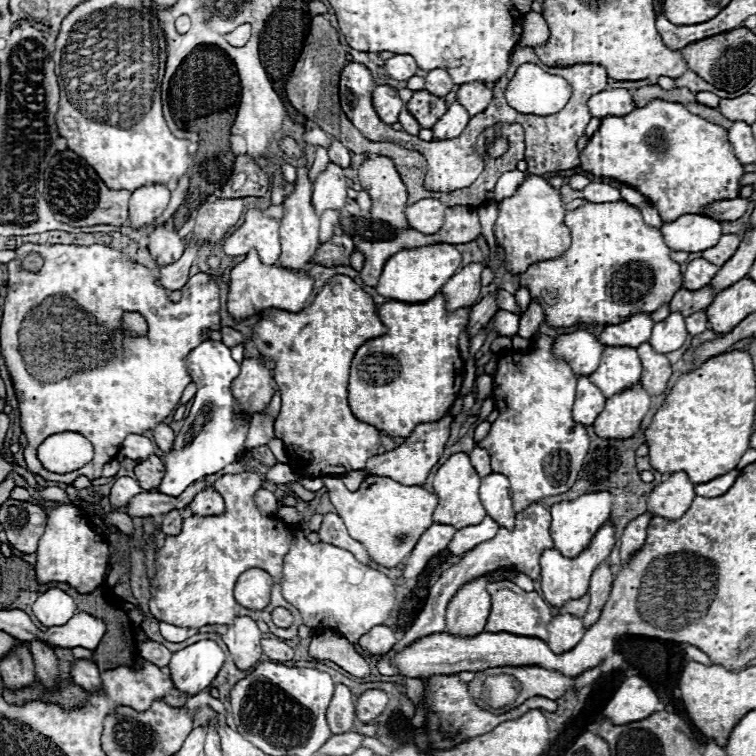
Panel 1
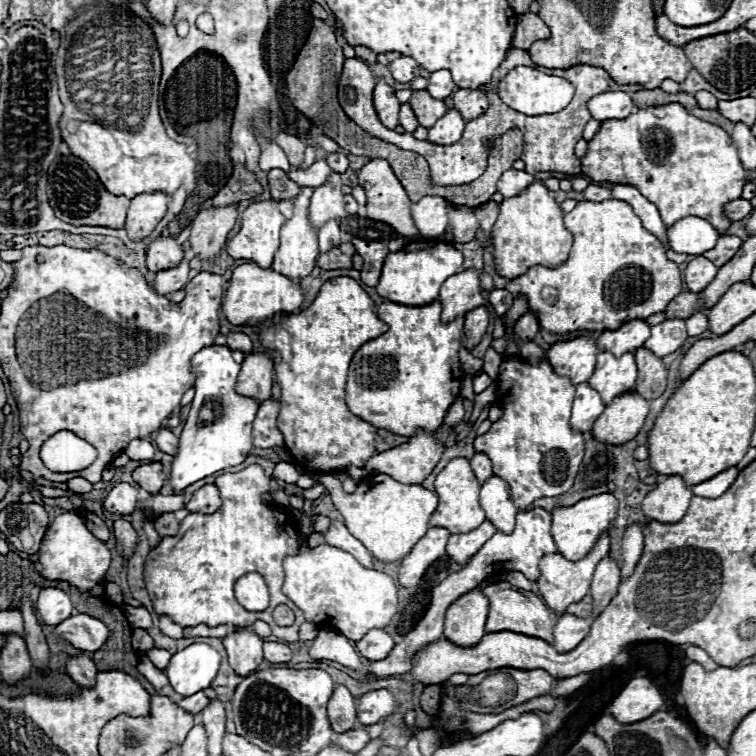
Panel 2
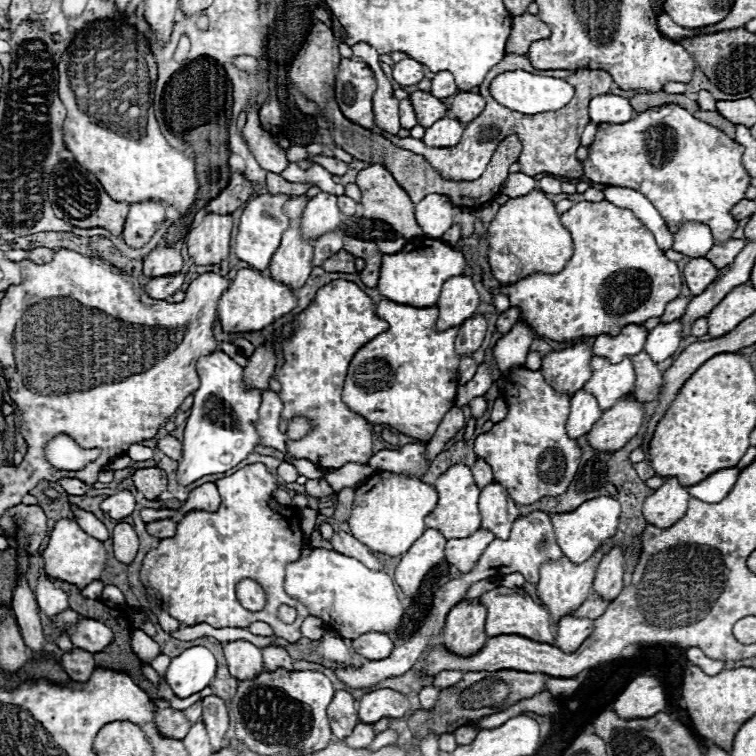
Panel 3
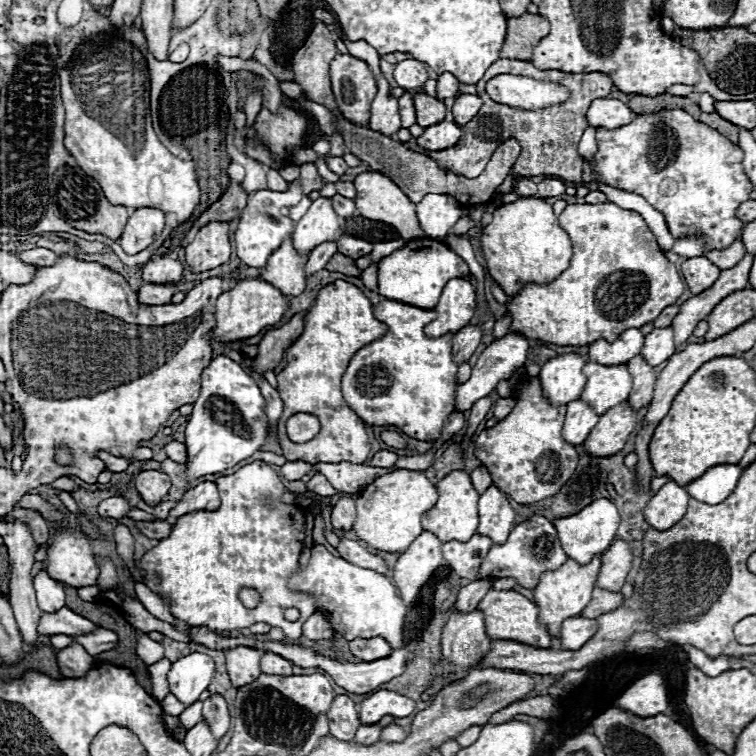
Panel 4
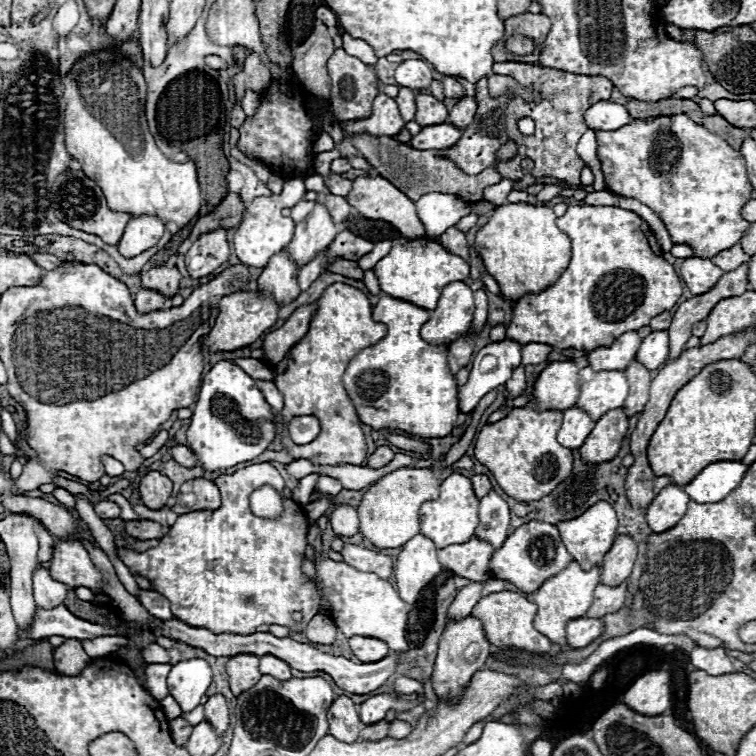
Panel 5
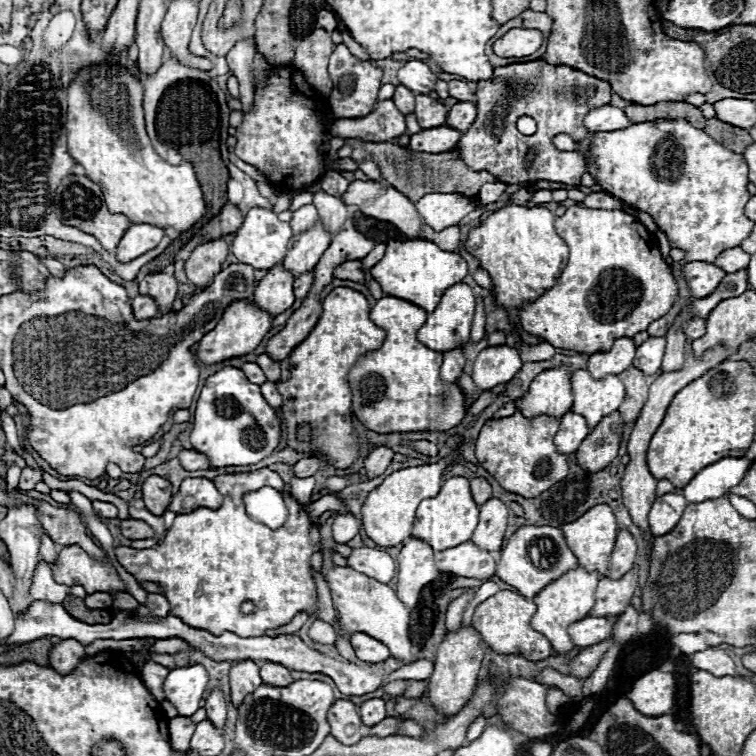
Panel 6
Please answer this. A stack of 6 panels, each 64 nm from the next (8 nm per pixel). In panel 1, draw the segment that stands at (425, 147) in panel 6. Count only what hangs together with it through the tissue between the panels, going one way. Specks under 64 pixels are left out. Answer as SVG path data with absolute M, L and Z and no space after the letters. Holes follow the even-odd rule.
M456 100L448 106L446 114L432 126L434 130L434 138L436 140L448 140L448 138L456 138L462 134L462 130L466 128L470 116L466 114L466 108Z

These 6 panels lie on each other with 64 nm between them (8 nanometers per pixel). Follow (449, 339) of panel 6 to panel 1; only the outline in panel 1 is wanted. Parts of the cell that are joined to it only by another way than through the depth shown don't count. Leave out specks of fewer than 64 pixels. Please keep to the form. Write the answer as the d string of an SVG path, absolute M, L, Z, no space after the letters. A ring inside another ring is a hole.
M470 262L444 284L442 294L448 298L448 310L460 306L472 306L472 300L478 298L482 270L484 266L480 262Z

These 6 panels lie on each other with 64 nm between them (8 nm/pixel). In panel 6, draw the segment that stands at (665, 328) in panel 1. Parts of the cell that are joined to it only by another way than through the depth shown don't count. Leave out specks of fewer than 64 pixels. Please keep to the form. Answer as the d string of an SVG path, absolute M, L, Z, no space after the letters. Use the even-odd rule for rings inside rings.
M664 336L648 338L644 344L638 346L636 358L634 358L634 366L640 368L646 376L658 372L660 366L662 366L664 350L666 350L666 338Z

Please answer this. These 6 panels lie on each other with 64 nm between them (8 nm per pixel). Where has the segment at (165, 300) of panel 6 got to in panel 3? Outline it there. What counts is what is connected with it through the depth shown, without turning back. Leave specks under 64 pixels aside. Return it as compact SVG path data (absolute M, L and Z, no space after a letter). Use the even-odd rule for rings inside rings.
M160 244L144 258L144 274L148 278L176 274L182 270L182 254L174 246Z

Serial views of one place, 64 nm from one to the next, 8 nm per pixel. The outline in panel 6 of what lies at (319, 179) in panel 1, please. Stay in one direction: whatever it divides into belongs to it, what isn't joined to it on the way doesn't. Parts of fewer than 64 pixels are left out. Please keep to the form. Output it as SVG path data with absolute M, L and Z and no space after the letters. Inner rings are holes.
M318 218L308 232L292 236L284 258L284 266L294 274L294 278L298 278L302 272L312 270L318 264L326 246L330 246L330 240L332 234L324 228L322 220Z

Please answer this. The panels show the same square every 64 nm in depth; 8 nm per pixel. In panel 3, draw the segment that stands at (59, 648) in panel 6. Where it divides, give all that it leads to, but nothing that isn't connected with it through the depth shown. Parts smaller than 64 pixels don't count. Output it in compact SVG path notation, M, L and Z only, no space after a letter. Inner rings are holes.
M74 648L72 652L66 652L62 656L62 668L66 670L66 674L76 680L76 682L88 682L92 672L96 670L94 658L90 652Z

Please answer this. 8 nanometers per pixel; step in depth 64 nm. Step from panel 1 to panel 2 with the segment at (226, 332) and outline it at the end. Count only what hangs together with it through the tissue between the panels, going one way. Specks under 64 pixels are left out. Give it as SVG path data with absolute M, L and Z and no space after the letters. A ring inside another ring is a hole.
M228 334L226 344L232 350L244 350L244 352L248 352L252 348L252 340L248 336L244 336L244 334Z

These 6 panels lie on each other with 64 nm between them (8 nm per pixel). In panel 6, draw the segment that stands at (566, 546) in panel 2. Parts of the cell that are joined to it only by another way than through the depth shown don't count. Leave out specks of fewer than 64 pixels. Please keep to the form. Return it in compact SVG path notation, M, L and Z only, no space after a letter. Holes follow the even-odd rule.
M598 504L592 506L584 516L580 516L574 522L568 522L562 526L562 534L572 550L572 554L578 558L578 564L588 570L588 572L600 572L602 576L606 576L608 572L608 560L616 542L616 534L618 534L618 526L616 526L616 518L610 510L610 506L606 504Z

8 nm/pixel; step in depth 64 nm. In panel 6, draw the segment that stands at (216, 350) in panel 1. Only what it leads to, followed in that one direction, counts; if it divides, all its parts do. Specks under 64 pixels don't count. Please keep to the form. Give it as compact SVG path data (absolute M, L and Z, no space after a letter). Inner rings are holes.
M224 364L206 380L200 392L190 442L196 452L210 460L212 468L256 464L258 460L270 456L278 446L280 418L262 398L258 384L252 384L242 370Z

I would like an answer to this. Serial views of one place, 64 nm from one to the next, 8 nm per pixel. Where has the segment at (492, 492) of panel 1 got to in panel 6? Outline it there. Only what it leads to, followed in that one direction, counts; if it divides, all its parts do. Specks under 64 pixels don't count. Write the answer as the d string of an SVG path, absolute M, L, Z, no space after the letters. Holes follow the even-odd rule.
M490 498L480 506L480 522L472 542L488 552L498 552L508 526L508 508L500 498Z

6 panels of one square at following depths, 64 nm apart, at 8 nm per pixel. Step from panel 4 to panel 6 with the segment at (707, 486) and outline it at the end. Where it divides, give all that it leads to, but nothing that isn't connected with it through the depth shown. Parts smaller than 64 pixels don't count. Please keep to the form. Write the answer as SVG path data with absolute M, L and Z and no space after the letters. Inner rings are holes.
M722 458L704 470L700 470L684 488L682 494L688 502L700 504L706 500L720 498L730 492L730 488L738 486L738 482L746 476L750 468L750 460L746 458Z

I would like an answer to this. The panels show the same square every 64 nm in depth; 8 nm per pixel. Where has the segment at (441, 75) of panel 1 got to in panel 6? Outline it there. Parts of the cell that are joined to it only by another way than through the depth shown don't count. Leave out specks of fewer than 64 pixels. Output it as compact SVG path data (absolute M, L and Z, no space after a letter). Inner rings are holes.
M452 80L452 82L448 82L448 92L450 92L450 96L452 98L456 98L456 100L474 100L474 94L468 90L468 86L464 84L464 82L460 82L460 80Z

